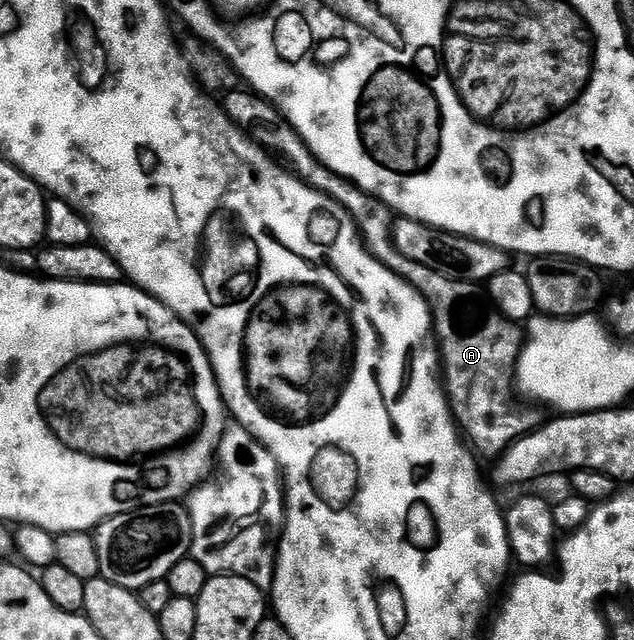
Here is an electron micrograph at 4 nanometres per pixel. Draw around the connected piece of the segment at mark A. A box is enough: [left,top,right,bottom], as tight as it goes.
[222,90,542,458]

